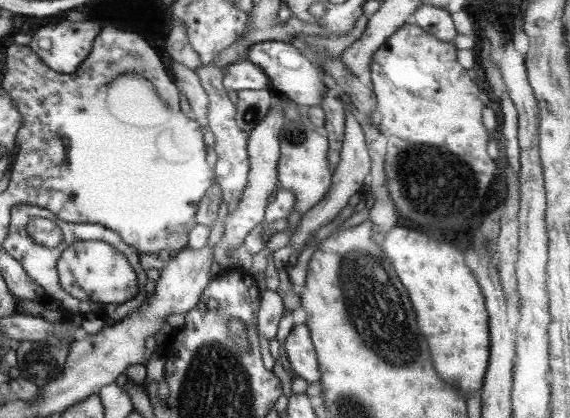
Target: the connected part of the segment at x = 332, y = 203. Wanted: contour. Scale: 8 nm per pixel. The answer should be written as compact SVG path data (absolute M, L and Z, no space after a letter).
M341 93L340 100L344 102L345 110L345 139L340 152L340 161L337 167L335 167L335 172L332 174L332 183L327 194L325 194L323 199L315 204L311 210L308 210L302 215L299 229L291 236L289 245L293 247L293 252L299 252L301 247L305 246L305 242L315 234L316 230L323 228L323 226L328 226L337 214L341 213L342 208L347 206L349 198L363 189L363 179L368 177L371 170L372 160L369 154L365 133L363 132L359 120L356 118L356 112L353 112L353 110L349 108L349 94Z

